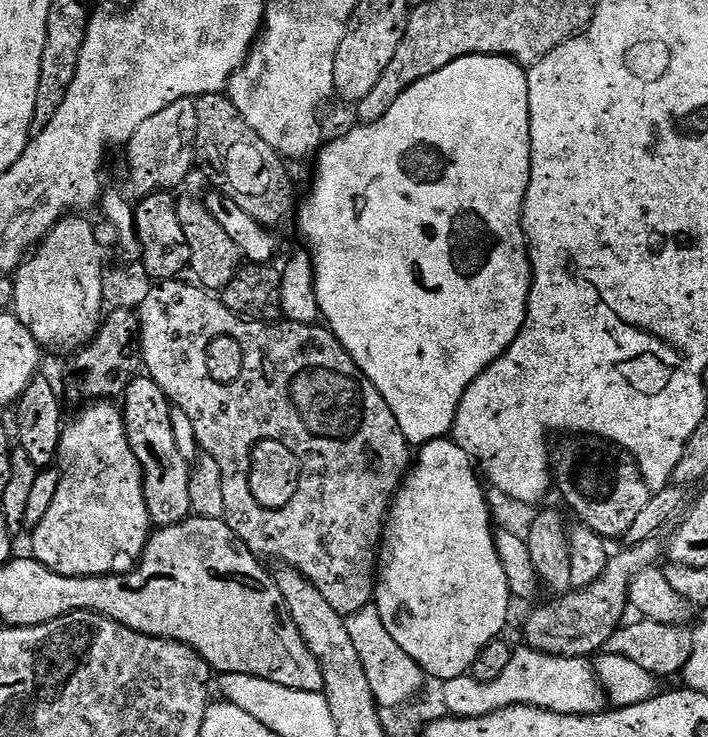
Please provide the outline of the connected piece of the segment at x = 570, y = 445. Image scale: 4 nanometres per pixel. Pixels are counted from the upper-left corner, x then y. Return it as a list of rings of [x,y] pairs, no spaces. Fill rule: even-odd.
[[[568,438],[560,448],[560,453],[554,456],[554,488],[560,491],[562,499],[568,503],[568,508],[585,524],[589,533],[605,538],[623,538],[626,530],[638,519],[638,514],[650,502],[653,489],[642,478],[640,466],[629,452],[599,438]]]

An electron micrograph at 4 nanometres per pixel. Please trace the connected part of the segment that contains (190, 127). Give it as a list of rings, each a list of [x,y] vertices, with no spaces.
[[[191,99],[179,100],[166,110],[158,110],[154,118],[146,118],[138,130],[129,138],[128,184],[137,192],[137,197],[149,196],[161,190],[176,190],[176,187],[191,174],[196,164],[196,131],[198,110]]]

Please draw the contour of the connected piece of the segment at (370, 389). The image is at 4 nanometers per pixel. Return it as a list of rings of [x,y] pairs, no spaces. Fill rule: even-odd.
[[[183,279],[166,280],[157,283],[146,294],[141,302],[138,315],[140,318],[140,355],[146,375],[164,391],[169,404],[177,413],[180,412],[188,419],[196,440],[201,444],[202,452],[210,455],[218,462],[221,468],[222,499],[226,502],[224,511],[224,523],[230,526],[230,530],[244,544],[245,548],[254,553],[258,558],[268,560],[280,560],[281,565],[298,570],[307,580],[338,610],[343,617],[354,615],[363,607],[371,605],[376,590],[376,573],[378,571],[378,557],[380,554],[380,541],[384,534],[390,505],[396,491],[404,483],[404,477],[410,471],[410,445],[398,426],[398,418],[386,406],[386,398],[378,394],[378,390],[362,374],[362,370],[352,359],[350,354],[340,343],[338,338],[327,327],[315,324],[294,324],[291,322],[273,322],[262,324],[255,320],[241,320],[230,310],[226,310],[223,299],[217,298],[213,293],[197,286],[195,283],[183,284]],[[264,444],[278,444],[282,446],[294,460],[296,460],[296,486],[292,496],[280,504],[280,506],[266,506],[260,500],[254,502],[248,490],[250,474],[257,471],[257,464],[252,461],[252,454],[258,452]]]

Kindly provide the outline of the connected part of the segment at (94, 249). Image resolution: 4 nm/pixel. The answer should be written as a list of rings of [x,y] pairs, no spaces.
[[[83,215],[65,216],[14,273],[12,308],[41,349],[75,353],[96,337],[106,316],[104,252],[93,221]]]

